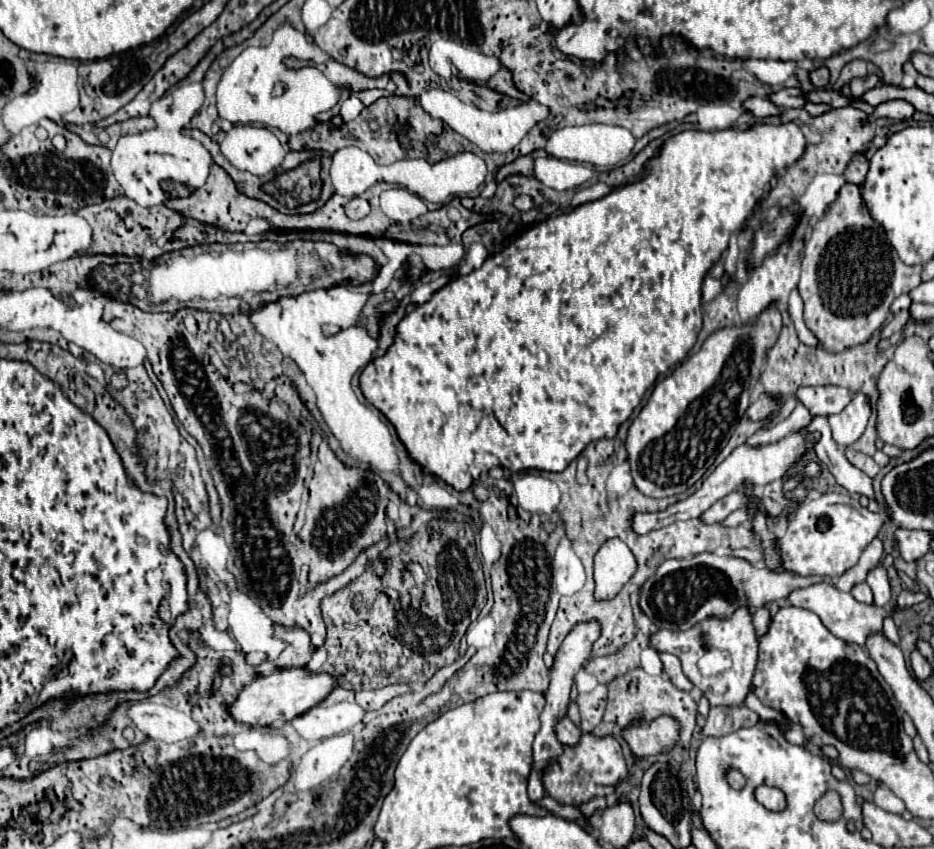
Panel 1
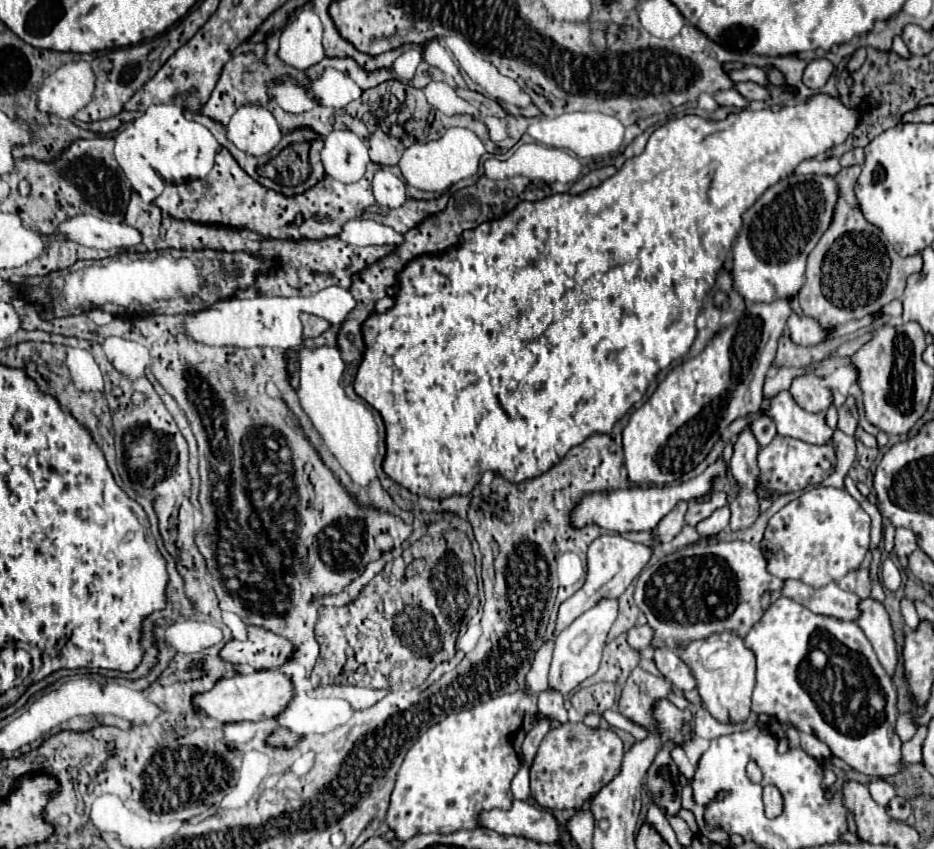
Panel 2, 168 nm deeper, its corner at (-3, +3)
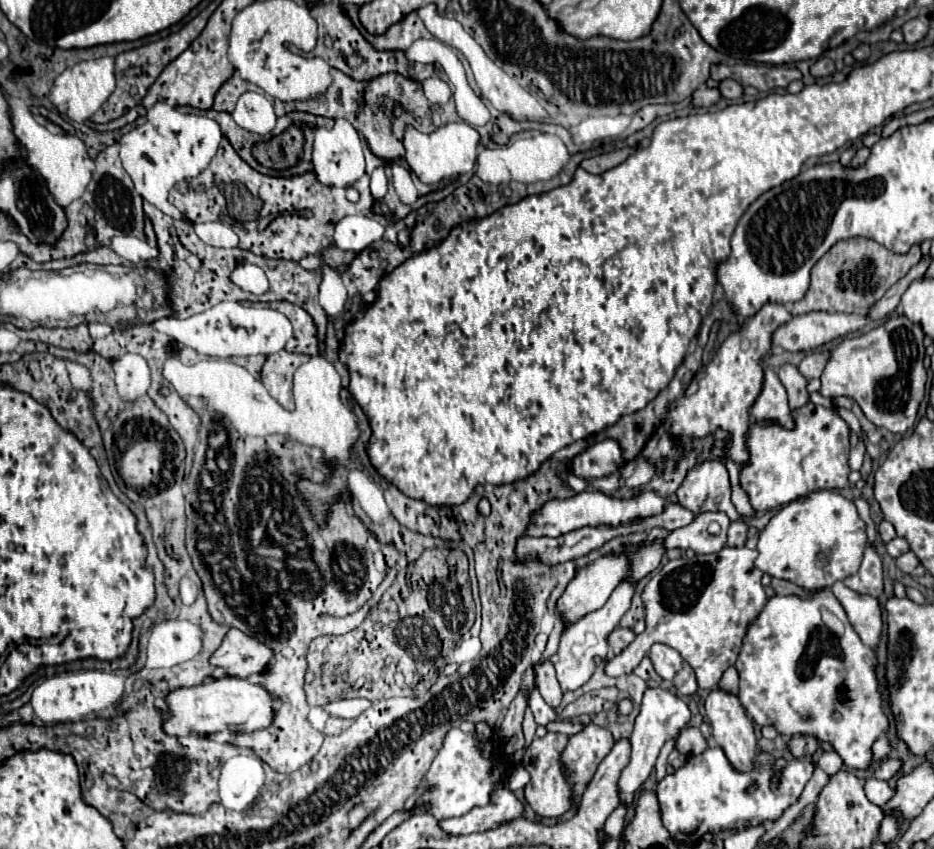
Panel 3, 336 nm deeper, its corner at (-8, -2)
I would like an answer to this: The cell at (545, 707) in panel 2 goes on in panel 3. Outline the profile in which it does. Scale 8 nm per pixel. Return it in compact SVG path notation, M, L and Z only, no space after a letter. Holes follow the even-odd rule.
M545 661L541 665L535 665L535 675L537 675L537 687L541 697L545 699L547 705L557 709L563 699L563 691L559 687L559 681L555 677L555 669L551 661Z

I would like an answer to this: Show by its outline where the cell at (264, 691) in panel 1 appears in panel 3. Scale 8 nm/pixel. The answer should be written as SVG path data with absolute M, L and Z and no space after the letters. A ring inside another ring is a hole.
M223 677L213 683L203 683L197 687L183 687L183 689L169 693L165 697L165 701L167 701L169 717L165 719L163 729L169 735L187 735L187 733L201 733L203 735L203 733L217 733L217 731L225 731L225 729L239 731L239 733L251 733L251 731L269 727L275 717L275 707L273 707L275 697L265 687L255 685L247 679L239 679L239 677Z

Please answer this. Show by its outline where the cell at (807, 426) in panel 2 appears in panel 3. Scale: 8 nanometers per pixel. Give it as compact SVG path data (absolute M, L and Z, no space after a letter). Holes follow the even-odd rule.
M765 367L765 383L759 399L751 407L755 423L777 423L781 427L795 427L791 409L787 405L787 391L773 367Z

